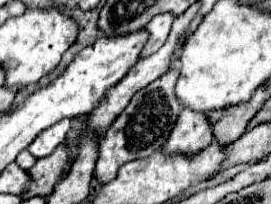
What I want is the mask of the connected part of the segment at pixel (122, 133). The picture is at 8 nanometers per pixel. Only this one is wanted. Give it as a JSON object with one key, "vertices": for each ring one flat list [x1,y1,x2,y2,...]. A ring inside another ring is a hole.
{"vertices":[[171,69,169,73,161,75,157,81,153,81,149,87,141,89,137,95,133,95,129,107,113,121,113,127,109,127,109,133,105,133,105,139,99,143,99,159,95,163,95,179,99,183,109,183,115,179,117,169,133,159,145,159,151,153,159,151,163,143,167,141,177,115,181,113,181,105,177,103,177,97,173,95,173,83,177,81,177,69]]}

